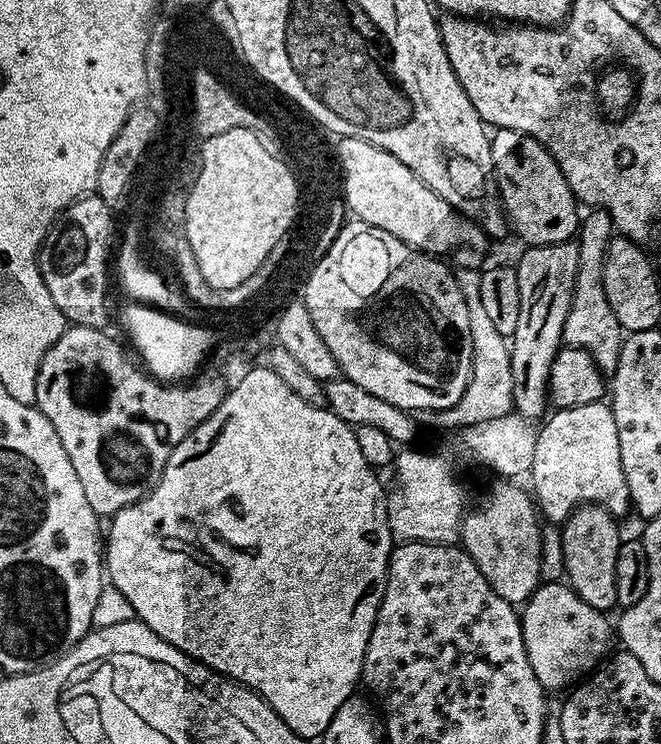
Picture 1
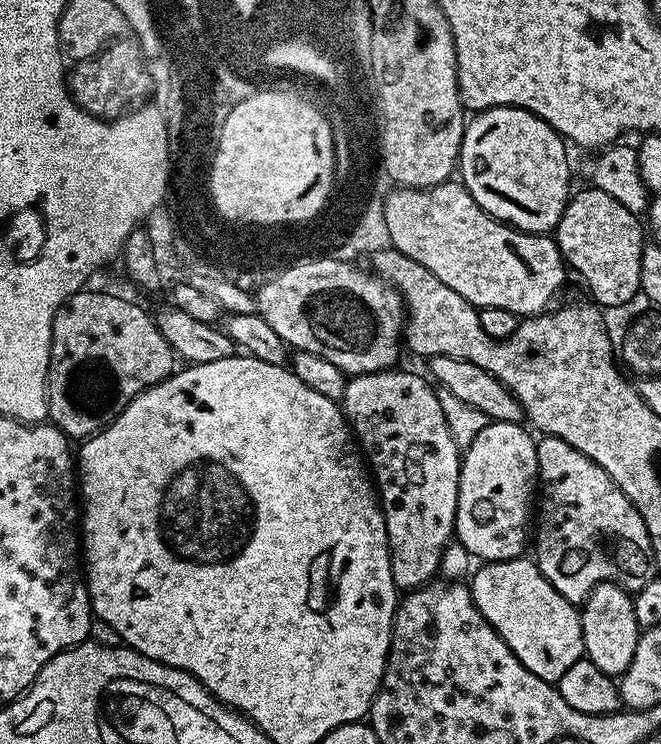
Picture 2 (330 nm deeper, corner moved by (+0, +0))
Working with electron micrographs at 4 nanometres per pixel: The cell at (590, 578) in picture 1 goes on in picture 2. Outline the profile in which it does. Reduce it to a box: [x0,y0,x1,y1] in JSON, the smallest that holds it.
[579,582,642,678]

